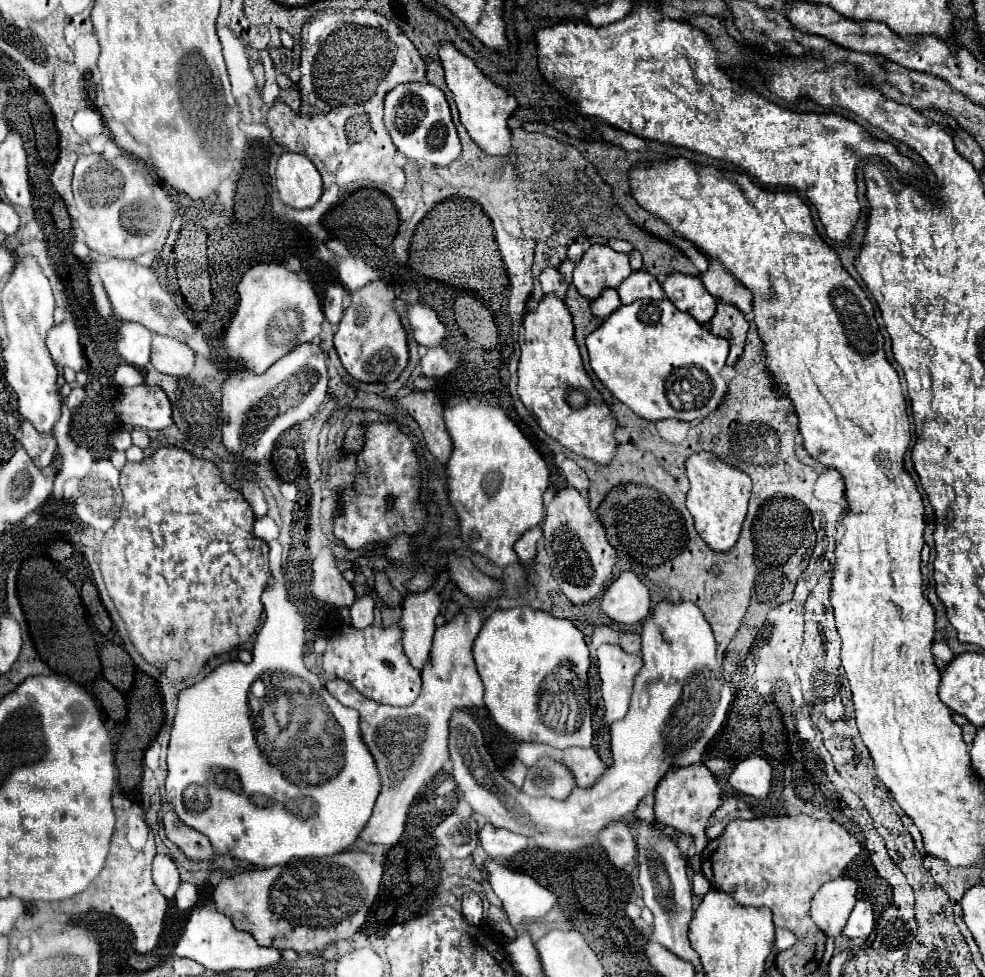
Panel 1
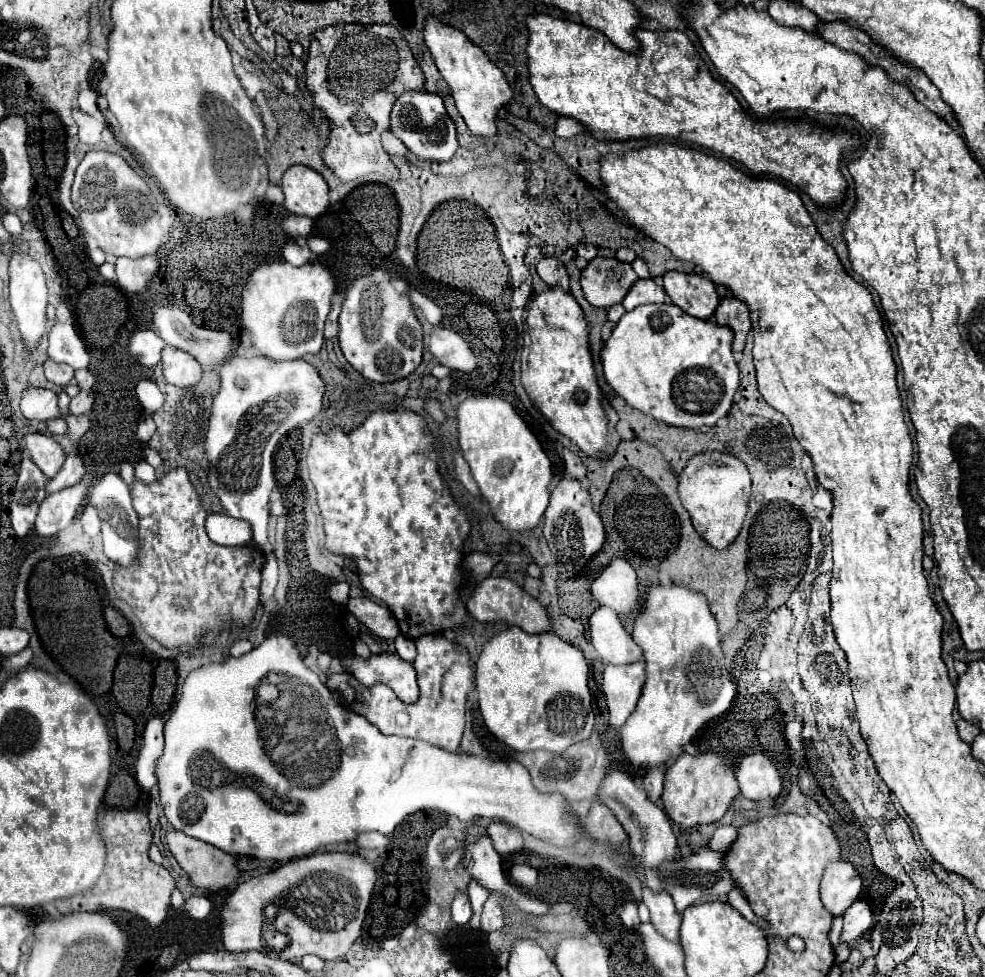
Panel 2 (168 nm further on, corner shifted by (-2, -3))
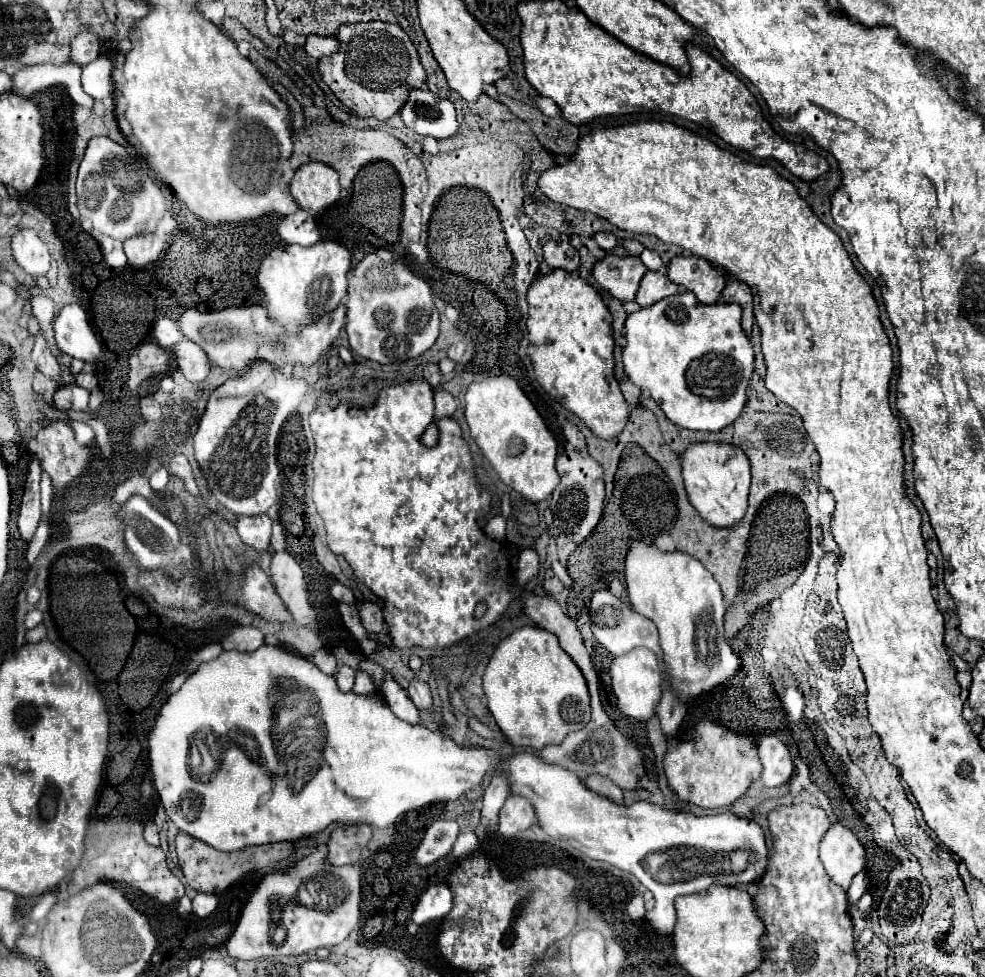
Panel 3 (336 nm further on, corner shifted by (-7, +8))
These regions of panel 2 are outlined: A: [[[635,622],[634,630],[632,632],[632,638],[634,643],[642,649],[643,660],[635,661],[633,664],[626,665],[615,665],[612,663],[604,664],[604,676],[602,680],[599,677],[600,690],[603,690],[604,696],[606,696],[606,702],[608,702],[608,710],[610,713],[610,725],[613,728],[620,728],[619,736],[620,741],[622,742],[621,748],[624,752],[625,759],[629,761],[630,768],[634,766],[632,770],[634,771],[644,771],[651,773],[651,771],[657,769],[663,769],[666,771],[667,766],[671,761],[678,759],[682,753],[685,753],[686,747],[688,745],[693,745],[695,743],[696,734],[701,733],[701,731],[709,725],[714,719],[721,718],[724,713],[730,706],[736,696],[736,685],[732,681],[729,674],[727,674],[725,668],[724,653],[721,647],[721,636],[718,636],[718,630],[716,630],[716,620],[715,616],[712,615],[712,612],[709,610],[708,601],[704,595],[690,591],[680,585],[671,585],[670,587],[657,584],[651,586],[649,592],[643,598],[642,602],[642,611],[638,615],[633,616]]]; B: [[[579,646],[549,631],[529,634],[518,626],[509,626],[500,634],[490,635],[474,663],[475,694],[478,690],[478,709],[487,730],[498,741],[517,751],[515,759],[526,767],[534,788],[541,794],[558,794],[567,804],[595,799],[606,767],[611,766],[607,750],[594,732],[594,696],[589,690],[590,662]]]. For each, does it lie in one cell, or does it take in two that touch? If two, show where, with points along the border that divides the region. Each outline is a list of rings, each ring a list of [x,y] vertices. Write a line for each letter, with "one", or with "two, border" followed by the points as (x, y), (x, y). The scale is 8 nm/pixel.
A: two, border (644, 660), (644, 681), (641, 685), (639, 696), (635, 707), (620, 728)
B: two, border (593, 731), (586, 739), (570, 745), (559, 753), (543, 749), (517, 753)

